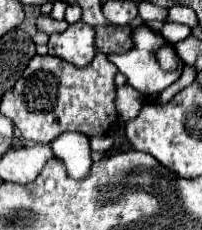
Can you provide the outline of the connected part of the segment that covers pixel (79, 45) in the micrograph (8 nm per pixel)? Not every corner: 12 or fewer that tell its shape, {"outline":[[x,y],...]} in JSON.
{"outline":[[74,22],[50,34],[48,54],[86,66],[96,54],[96,30]]}

